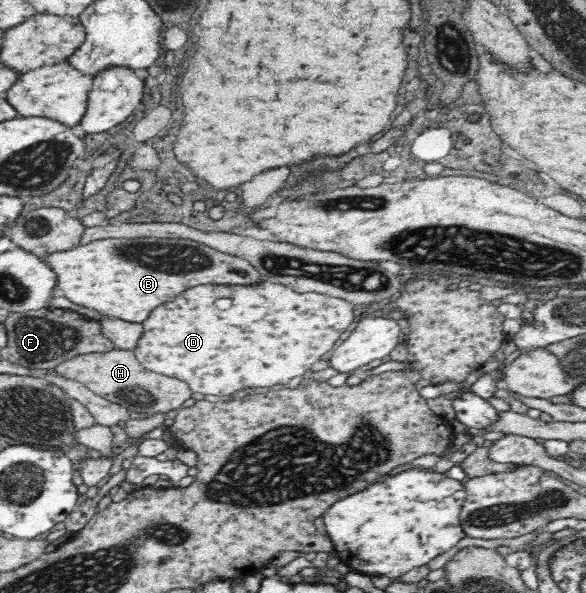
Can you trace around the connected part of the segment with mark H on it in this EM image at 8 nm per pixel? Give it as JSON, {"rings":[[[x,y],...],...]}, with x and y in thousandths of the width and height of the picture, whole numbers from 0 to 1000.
{"rings":[[[195,589],[181,595],[152,595],[118,605],[99,619],[94,629],[142,646],[171,669],[206,683],[212,690],[246,700],[270,700],[305,691],[331,664],[324,651],[297,639],[251,624],[230,600],[227,590]]]}

